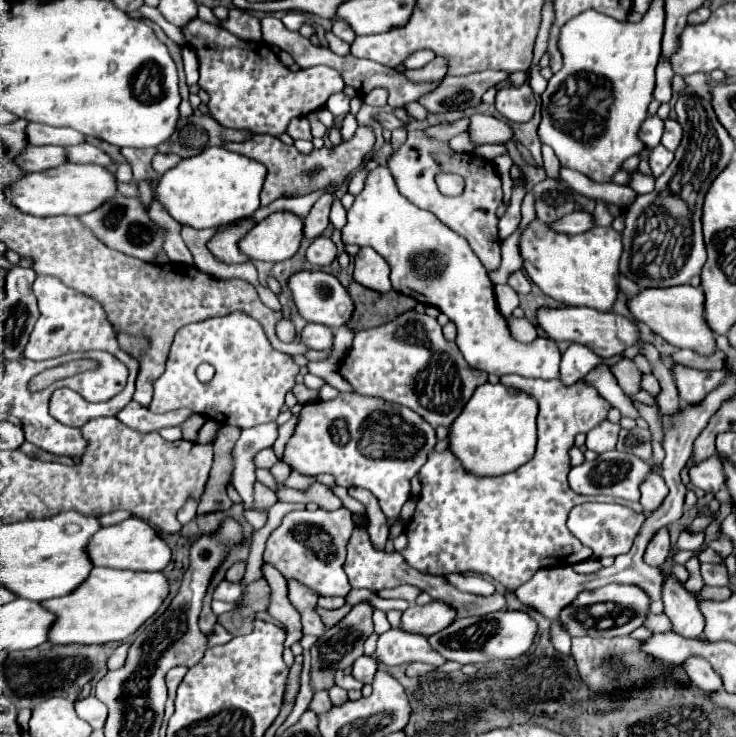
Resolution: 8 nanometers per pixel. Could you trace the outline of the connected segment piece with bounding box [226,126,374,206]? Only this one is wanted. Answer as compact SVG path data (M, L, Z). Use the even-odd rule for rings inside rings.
M366 126L358 128L352 140L342 142L342 144L332 146L332 148L312 150L312 154L300 154L296 150L296 146L286 146L284 142L280 142L278 138L268 136L268 134L252 136L246 142L228 142L226 144L228 150L240 152L240 154L244 154L248 158L256 158L258 162L262 162L268 168L264 190L260 194L262 196L262 206L268 206L274 200L284 198L284 196L286 198L288 196L304 196L304 194L310 194L314 190L326 188L330 184L342 186L344 178L354 168L358 168L364 162L364 158L372 152L372 146L374 146L374 132L370 128L366 128Z

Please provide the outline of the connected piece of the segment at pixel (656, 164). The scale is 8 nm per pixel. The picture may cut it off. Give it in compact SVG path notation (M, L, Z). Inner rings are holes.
M658 144L658 146L650 152L650 158L648 158L650 168L652 168L652 174L658 178L658 176L670 166L672 160L674 160L674 152L670 152L670 150L666 150L662 144Z

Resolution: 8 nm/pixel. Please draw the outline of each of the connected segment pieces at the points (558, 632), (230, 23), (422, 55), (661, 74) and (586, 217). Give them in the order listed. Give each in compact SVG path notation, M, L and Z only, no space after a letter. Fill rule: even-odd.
M558 622L552 626L550 636L552 636L552 644L554 644L554 648L556 648L558 652L570 654L570 636L564 632L564 628L562 628Z
M238 8L230 10L228 20L222 22L222 28L226 28L228 32L232 32L234 36L238 36L245 41L262 41L260 20L250 16L244 10L238 10Z
M420 50L420 52L412 54L412 56L404 62L404 66L406 66L406 68L422 68L422 66L426 66L434 56L436 56L436 54L434 54L432 50Z
M660 56L658 66L656 66L656 90L654 90L654 98L658 102L670 102L672 78L674 78L674 72L672 72L670 62L666 62L664 56Z
M572 212L568 216L564 216L562 220L554 222L552 228L556 228L556 232L564 232L564 234L580 234L586 232L590 228L594 228L594 216L590 212Z

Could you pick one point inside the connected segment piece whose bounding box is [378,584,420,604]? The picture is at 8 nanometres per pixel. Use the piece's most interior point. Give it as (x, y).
(408, 593)

